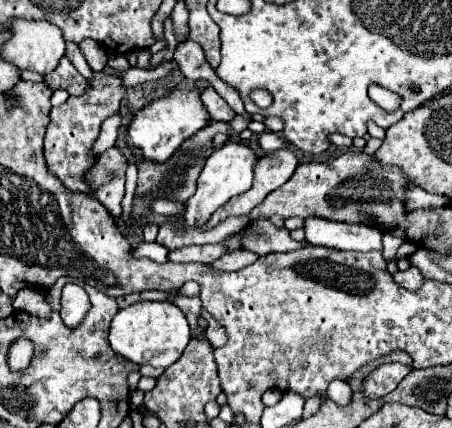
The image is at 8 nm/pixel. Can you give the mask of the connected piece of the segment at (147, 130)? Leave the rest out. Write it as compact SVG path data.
M183 80L173 88L171 96L155 100L147 104L147 108L135 114L133 122L127 128L127 148L139 148L141 158L145 160L165 162L179 150L179 146L187 138L191 138L197 130L201 130L207 124L209 124L209 116L201 104L197 88L187 80Z

